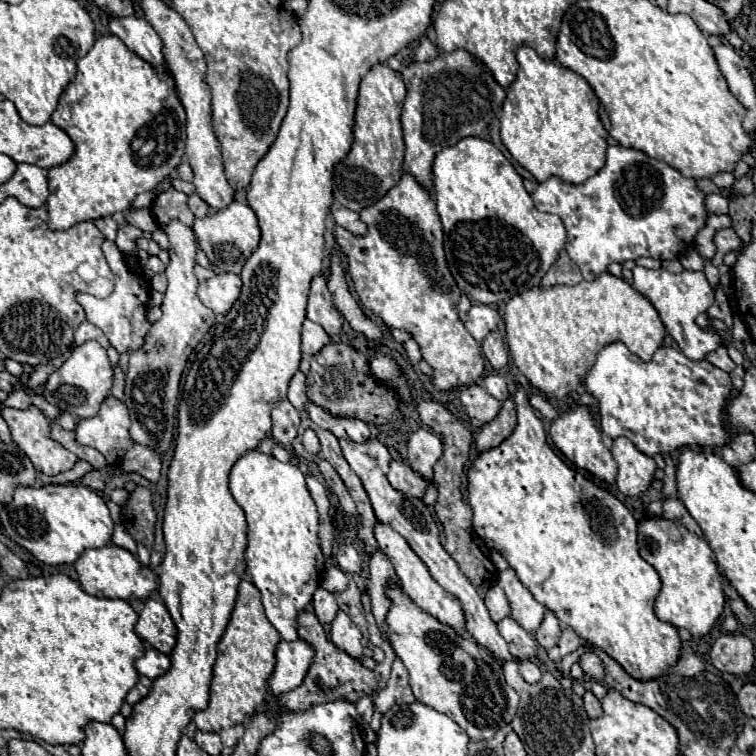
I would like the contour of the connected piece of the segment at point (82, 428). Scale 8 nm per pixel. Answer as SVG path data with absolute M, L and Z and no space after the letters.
M109 396L99 414L93 418L79 420L75 434L77 442L83 446L91 446L99 450L111 466L119 464L125 452L135 444L129 436L131 418L123 400Z

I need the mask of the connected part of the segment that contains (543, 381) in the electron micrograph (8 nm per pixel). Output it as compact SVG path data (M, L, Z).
M603 272L599 278L591 282L579 282L577 286L535 286L535 290L523 290L523 294L515 294L507 302L505 316L507 322L507 344L509 352L519 368L521 374L529 378L529 382L539 388L549 398L565 398L567 394L575 392L579 384L585 380L587 372L593 368L599 350L611 342L623 342L633 354L641 360L651 360L655 350L663 346L665 340L665 326L655 310L655 306L637 292L629 282L617 278L609 272Z

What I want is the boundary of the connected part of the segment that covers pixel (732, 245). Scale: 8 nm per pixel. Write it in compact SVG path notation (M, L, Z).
M723 228L723 230L719 230L719 232L715 234L715 244L717 244L717 254L715 254L713 262L715 262L717 266L721 266L723 256L725 256L727 252L731 252L731 250L737 250L737 248L743 244L743 240L735 234L733 228Z

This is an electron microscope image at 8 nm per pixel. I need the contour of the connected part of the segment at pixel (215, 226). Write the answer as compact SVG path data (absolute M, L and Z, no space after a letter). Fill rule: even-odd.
M231 202L231 206L211 212L205 218L197 218L193 224L193 232L199 238L199 244L207 258L215 264L217 270L223 272L235 272L239 274L247 258L253 254L253 250L259 246L261 240L261 230L255 212L251 210L249 204L245 202Z

